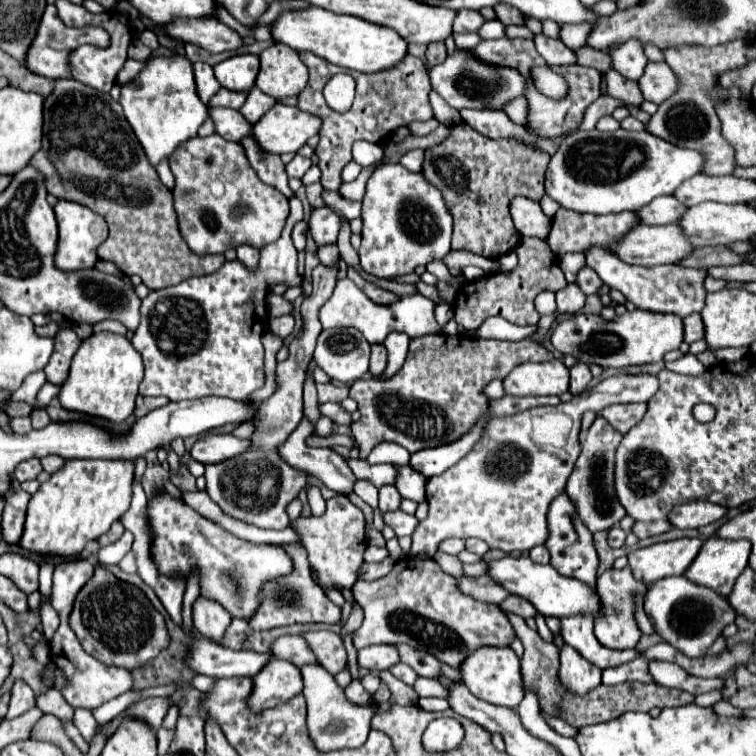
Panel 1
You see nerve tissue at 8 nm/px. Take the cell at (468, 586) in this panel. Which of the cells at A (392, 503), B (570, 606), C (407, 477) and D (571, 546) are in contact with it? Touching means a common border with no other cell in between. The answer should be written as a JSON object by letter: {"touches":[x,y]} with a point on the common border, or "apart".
{"A":"apart","B":{"touches":[498,584]},"C":"apart","D":"apart"}

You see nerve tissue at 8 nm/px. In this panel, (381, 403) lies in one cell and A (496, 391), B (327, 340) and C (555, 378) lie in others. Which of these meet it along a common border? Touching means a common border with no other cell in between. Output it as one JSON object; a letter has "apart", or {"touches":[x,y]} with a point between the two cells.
{"A":{"touches":[487,384]},"B":{"touches":[355,381]},"C":{"touches":[528,362]}}

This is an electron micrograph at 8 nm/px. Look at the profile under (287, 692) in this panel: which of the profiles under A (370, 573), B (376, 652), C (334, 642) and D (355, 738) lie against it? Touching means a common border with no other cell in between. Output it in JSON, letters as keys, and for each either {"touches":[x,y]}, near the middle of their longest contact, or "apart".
{"A":"apart","B":"apart","C":"apart","D":{"touches":[302,680]}}

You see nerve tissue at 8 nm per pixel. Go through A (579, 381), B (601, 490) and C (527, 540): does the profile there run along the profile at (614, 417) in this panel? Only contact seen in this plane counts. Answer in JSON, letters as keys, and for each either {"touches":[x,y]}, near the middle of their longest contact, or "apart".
{"A":"apart","B":{"touches":[610,425]},"C":{"touches":[621,403]}}

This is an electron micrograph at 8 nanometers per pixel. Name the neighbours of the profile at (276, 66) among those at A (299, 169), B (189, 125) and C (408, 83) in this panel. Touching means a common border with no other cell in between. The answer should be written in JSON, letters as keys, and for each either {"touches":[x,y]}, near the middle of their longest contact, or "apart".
{"A":"apart","B":"apart","C":{"touches":[308,73]}}

